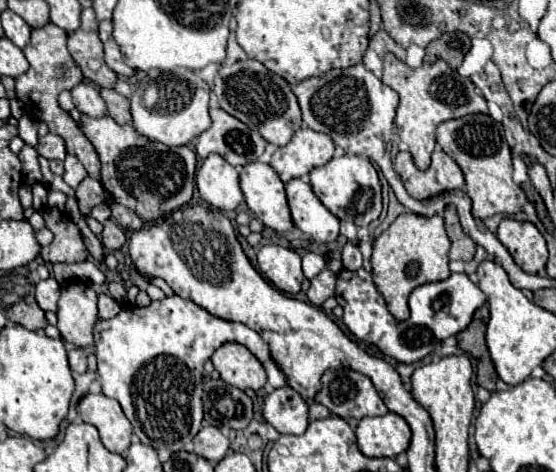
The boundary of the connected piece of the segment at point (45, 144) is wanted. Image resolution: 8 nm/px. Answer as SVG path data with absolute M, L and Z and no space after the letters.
M48 133L44 137L38 139L38 153L42 157L46 157L48 161L50 159L58 159L58 161L64 161L66 157L66 145L64 145L64 139L60 135L54 135L54 133Z

